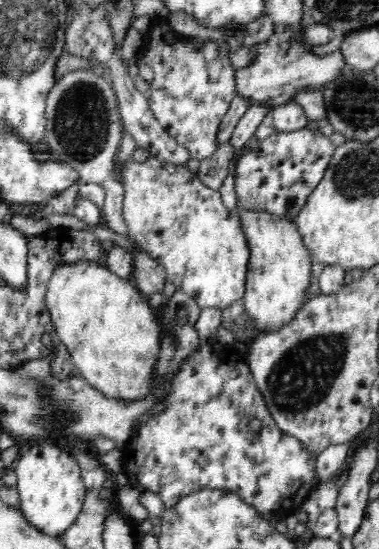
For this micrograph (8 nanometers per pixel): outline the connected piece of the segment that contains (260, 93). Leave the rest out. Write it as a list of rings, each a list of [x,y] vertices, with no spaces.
[[[278,25],[276,33],[273,33],[266,43],[256,45],[254,61],[244,69],[235,69],[236,96],[246,100],[250,107],[266,106],[272,109],[281,107],[292,103],[298,94],[325,91],[330,84],[334,84],[338,73],[347,67],[344,54],[340,51],[320,59],[308,53],[306,45],[298,45],[292,41],[294,31],[288,31],[282,25]]]

